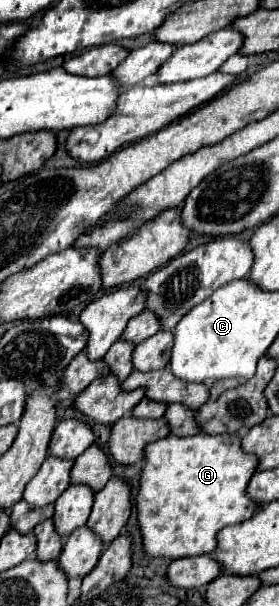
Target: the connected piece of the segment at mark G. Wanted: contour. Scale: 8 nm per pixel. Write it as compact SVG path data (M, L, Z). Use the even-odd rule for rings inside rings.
M198 432L188 438L166 436L144 448L144 466L136 494L142 548L150 558L186 558L210 554L216 534L224 526L252 518L256 506L246 496L256 458L240 450L236 434L210 436Z

